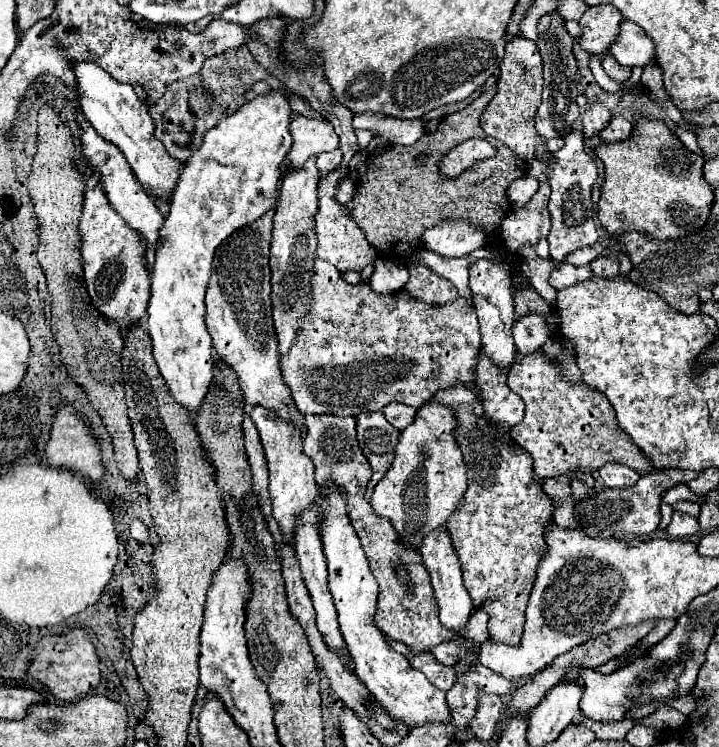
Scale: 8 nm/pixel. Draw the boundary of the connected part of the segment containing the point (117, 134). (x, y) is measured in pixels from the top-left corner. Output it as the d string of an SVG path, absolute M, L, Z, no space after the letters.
M74 62L72 72L76 76L76 94L86 120L104 140L120 148L144 190L152 196L158 196L162 202L168 202L168 196L172 194L180 176L180 162L174 160L166 152L164 144L154 136L154 122L148 114L148 106L136 96L130 84L116 82L94 62Z

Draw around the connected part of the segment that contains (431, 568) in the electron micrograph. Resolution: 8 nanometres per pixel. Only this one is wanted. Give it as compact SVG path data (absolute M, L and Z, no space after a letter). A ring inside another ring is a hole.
M440 526L438 530L432 530L430 534L426 534L426 538L422 538L422 546L418 546L424 566L430 572L432 578L432 588L434 588L434 596L440 608L440 622L450 628L450 630L462 630L470 618L470 610L472 600L462 584L462 568L458 564L458 554L450 542L450 532L446 526Z

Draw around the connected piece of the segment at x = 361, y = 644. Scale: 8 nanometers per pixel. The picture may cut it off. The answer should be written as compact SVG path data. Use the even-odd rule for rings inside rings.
M326 486L328 492L316 498L316 504L322 512L320 520L320 534L322 534L322 548L328 562L328 580L330 592L334 596L334 604L338 610L338 624L340 632L348 644L354 662L354 674L366 684L370 694L374 696L376 704L382 706L394 720L402 722L410 730L426 724L426 722L448 722L448 706L446 706L446 692L438 690L430 680L414 670L408 660L394 652L386 636L374 626L374 612L376 612L376 598L378 598L378 584L374 574L368 568L368 558L360 546L356 530L346 516L346 502L334 486Z

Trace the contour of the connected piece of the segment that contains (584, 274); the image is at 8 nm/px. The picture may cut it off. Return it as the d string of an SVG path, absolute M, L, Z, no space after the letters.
M560 264L552 270L550 274L550 286L556 290L566 288L566 284L574 284L574 282L582 282L586 278L592 276L589 264L583 266L574 266L572 264Z

